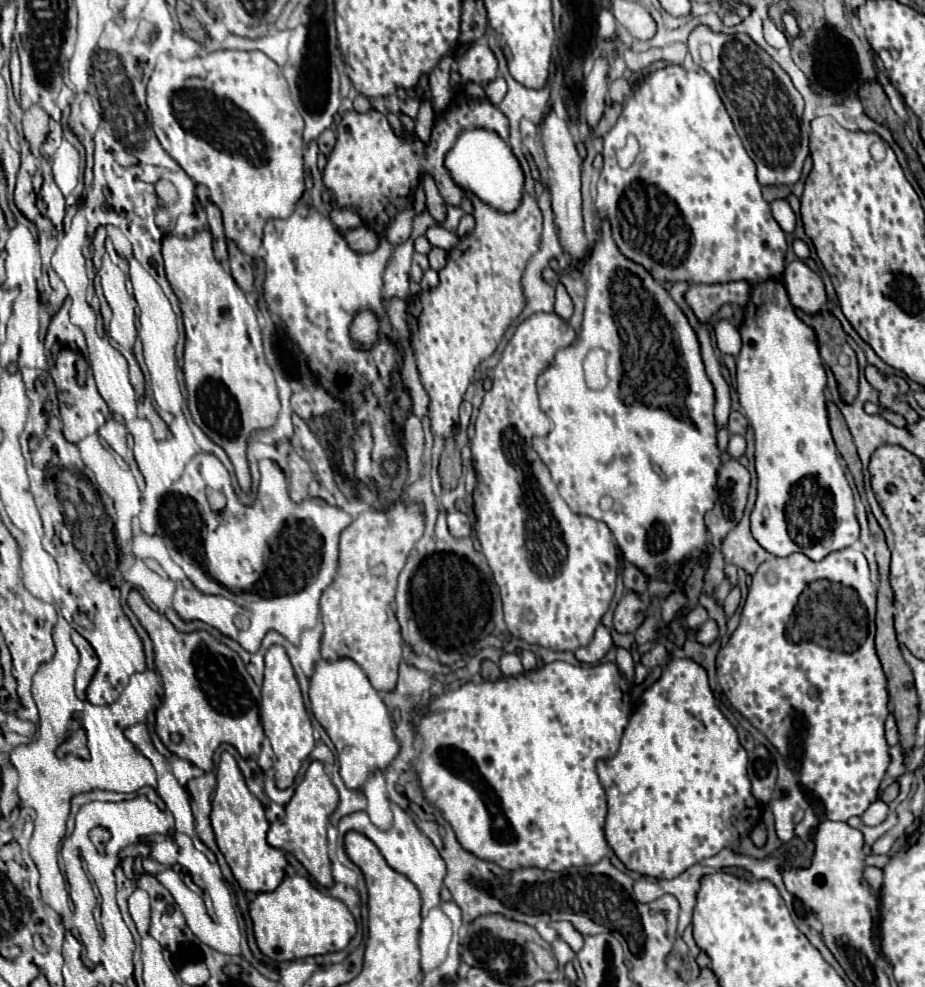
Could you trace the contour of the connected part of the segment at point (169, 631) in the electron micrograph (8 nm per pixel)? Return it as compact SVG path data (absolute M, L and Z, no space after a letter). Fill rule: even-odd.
M135 588L127 596L127 604L153 640L155 666L163 680L163 700L155 722L161 742L205 772L213 768L213 752L221 742L233 744L243 758L255 758L265 738L257 702L261 688L249 676L239 654L207 630L179 632L165 614L151 610Z

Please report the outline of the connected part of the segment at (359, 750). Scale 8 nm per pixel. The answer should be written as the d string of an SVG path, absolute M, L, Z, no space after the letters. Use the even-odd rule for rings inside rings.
M351 658L319 660L309 678L309 700L317 722L327 730L335 744L341 778L351 790L363 788L369 774L383 770L397 756L399 746L391 728L391 716L367 674Z

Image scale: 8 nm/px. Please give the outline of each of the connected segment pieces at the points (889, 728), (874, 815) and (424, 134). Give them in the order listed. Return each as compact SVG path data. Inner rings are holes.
M893 714L887 716L887 722L885 722L885 736L887 736L889 746L895 746L895 744L899 742L899 732L897 732L897 724L895 724Z
M877 800L877 802L873 802L873 804L863 812L861 820L863 820L863 824L867 824L867 826L877 826L877 824L881 824L881 822L885 820L887 812L889 812L887 804L885 804L883 800Z
M423 98L423 100L421 100L421 106L419 106L419 112L417 112L417 118L415 118L415 132L417 132L417 136L419 136L423 142L427 142L429 136L431 136L433 118L435 118L433 104L431 104L429 98Z

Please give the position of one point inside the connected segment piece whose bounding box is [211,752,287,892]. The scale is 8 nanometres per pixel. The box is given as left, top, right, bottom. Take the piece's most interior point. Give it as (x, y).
(238, 818)

